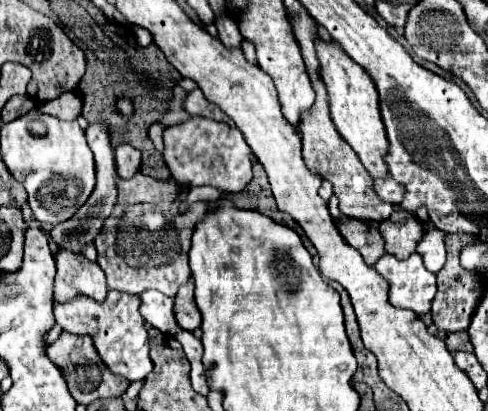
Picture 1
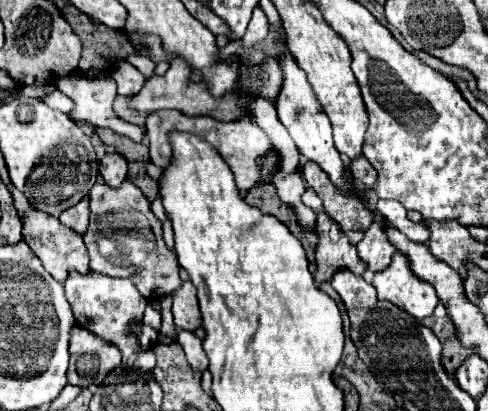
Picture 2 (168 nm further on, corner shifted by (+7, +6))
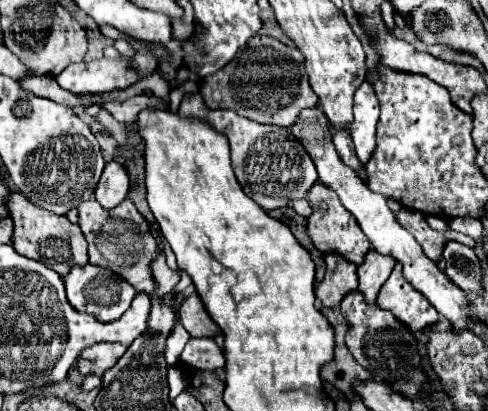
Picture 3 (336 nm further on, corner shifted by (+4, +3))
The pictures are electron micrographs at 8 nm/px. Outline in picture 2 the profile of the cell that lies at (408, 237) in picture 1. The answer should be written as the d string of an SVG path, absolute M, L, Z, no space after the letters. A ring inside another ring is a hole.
M376 218L370 228L364 230L364 238L358 242L358 254L362 260L368 262L372 272L378 272L390 264L392 254L396 252L396 246L386 236L386 222L382 218Z

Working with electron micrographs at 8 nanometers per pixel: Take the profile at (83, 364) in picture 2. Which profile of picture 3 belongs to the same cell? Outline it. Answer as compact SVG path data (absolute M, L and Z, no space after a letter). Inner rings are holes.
M97 343L95 347L87 347L83 349L77 367L81 375L103 375L107 369L111 369L119 357L127 351L127 347L123 347L121 343Z

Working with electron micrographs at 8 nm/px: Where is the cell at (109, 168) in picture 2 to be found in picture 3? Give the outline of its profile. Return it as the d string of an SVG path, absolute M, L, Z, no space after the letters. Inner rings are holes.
M117 161L107 163L95 189L95 201L99 201L103 209L113 209L127 197L127 193L129 193L127 171Z

